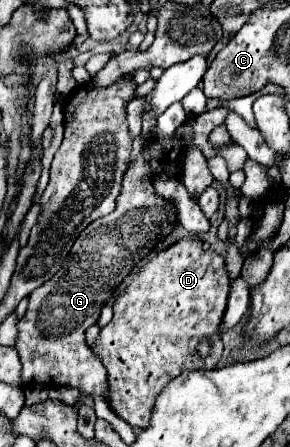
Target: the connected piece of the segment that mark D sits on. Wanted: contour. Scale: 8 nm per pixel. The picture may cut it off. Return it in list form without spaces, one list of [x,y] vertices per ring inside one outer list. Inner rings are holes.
[[[200,238],[180,240],[164,252],[158,252],[138,274],[138,278],[116,298],[114,318],[100,330],[94,354],[100,356],[110,380],[110,406],[134,430],[144,430],[150,424],[154,402],[160,392],[184,370],[216,368],[222,356],[222,340],[218,338],[218,320],[226,308],[230,278],[224,268],[224,258],[214,250],[204,250]],[[202,336],[214,336],[214,348],[208,358],[196,356],[196,346]]]

